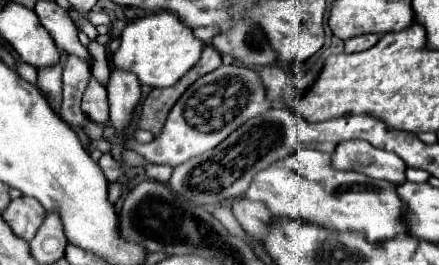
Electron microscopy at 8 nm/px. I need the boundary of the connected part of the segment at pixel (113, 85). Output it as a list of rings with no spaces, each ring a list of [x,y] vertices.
[[[114,68],[110,72],[106,90],[110,102],[110,120],[118,130],[124,130],[130,124],[132,112],[140,100],[140,82],[136,80],[136,74]]]

